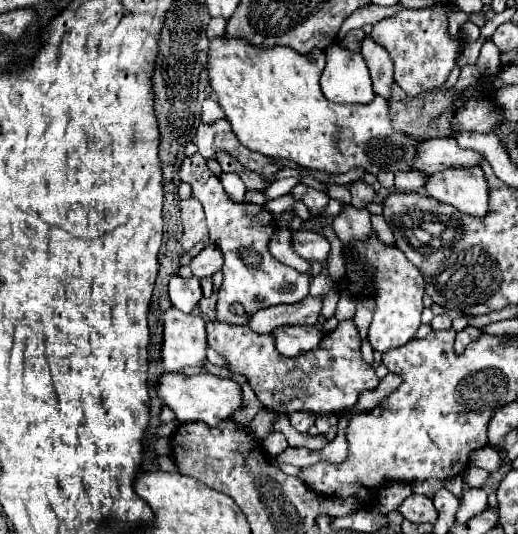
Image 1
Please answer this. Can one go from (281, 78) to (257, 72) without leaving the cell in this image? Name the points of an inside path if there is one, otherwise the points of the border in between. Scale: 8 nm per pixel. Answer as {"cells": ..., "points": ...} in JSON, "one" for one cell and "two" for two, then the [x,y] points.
{"cells":"one","points":[[256,82]]}

